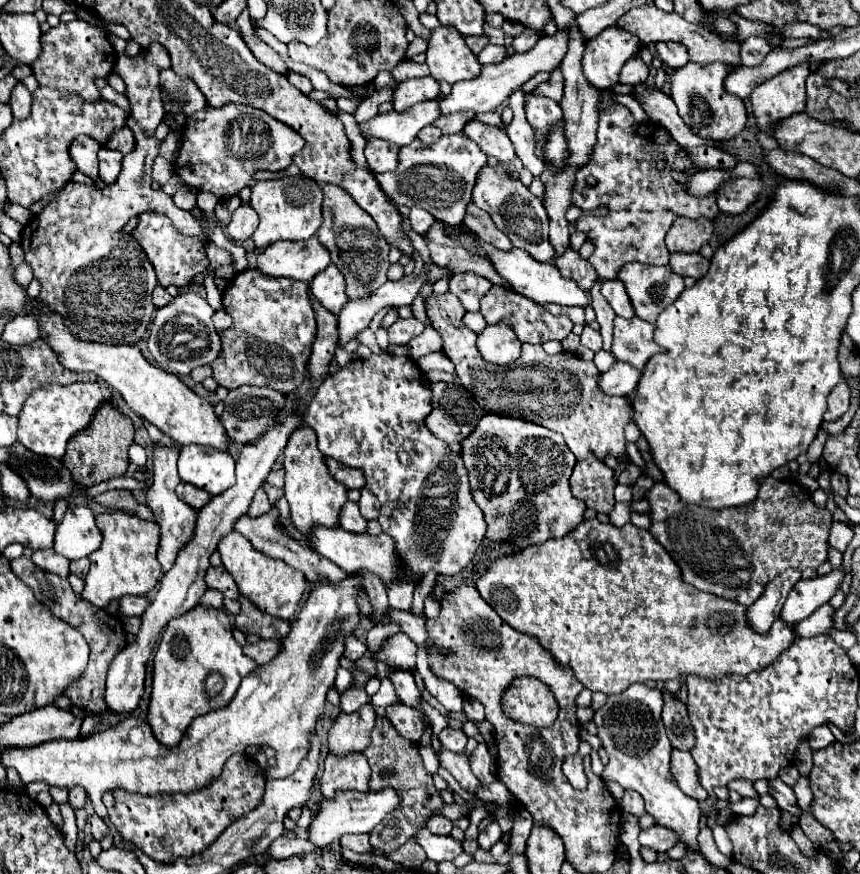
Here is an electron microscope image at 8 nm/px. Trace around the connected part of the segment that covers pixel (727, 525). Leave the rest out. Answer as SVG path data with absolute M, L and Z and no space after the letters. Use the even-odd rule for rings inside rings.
M766 476L766 478L760 478L758 484L760 484L760 490L754 502L740 508L722 508L722 510L710 510L710 508L686 504L668 484L662 484L662 482L656 482L652 490L646 494L652 506L650 532L680 566L682 578L688 584L696 586L698 590L718 594L726 600L734 600L744 606L754 604L764 592L764 586L786 568L796 568L796 570L818 568L826 560L828 532L832 524L830 512L818 510L812 504L808 490L800 486L796 480L776 480L772 476Z

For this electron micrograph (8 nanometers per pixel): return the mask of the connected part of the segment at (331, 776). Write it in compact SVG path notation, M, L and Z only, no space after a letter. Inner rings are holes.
M350 752L350 756L326 756L320 788L324 798L332 798L334 790L368 790L370 766L362 752Z

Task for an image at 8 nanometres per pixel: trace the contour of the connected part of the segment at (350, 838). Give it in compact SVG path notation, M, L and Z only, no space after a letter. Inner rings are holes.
M346 834L340 838L340 842L344 846L348 846L350 850L354 852L360 852L360 854L370 854L374 848L370 848L370 838L368 834Z

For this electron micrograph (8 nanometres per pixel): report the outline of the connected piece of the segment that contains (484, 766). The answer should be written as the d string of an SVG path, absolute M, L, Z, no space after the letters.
M479 743L476 750L470 756L470 764L472 764L472 772L474 776L480 780L482 786L488 786L496 780L496 764L494 760L488 756L488 748L486 744Z

